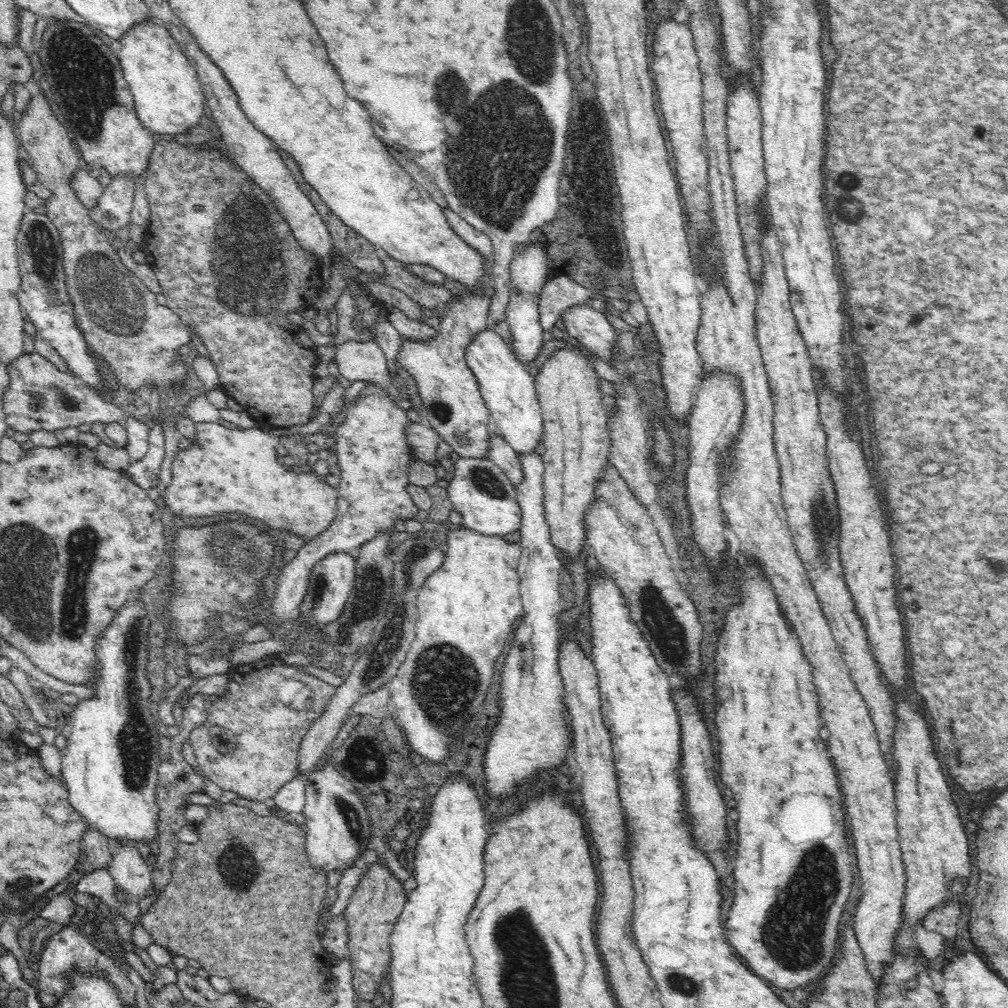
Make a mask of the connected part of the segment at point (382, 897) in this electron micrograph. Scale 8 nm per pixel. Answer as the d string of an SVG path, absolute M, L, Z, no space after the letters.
M372 863L365 868L360 882L353 888L352 896L343 907L342 917L347 926L350 962L353 968L353 990L360 1000L372 1002L379 993L380 981L389 973L390 935L394 924L402 916L408 894L402 879L386 863Z

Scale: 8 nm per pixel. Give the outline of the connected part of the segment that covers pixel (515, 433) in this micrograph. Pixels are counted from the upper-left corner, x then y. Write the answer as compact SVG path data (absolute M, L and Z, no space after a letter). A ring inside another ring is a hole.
M493 330L477 332L465 350L465 361L474 373L485 405L502 435L518 452L529 454L540 447L542 438L542 409L538 407L534 377L517 359L511 346Z

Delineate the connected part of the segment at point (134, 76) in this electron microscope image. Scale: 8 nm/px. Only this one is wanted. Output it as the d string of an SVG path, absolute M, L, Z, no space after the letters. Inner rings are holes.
M148 18L132 27L119 40L118 58L128 91L134 94L136 111L144 127L155 134L184 134L204 115L205 95L196 68L182 51L170 29Z

